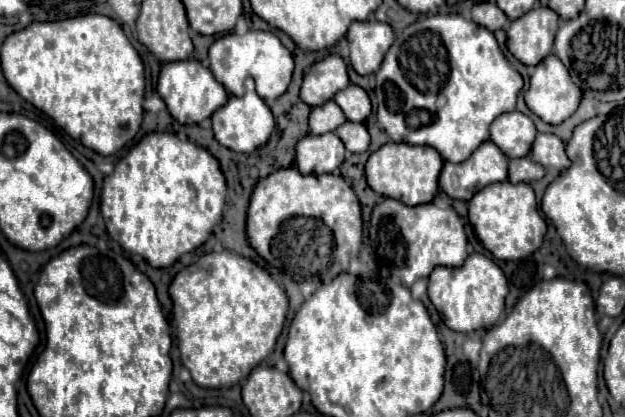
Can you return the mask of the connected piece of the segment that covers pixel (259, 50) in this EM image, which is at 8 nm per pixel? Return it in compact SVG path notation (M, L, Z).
M249 30L243 36L225 34L217 38L209 48L209 60L211 60L211 72L233 96L243 96L245 80L253 78L257 94L261 98L265 100L279 98L287 90L293 74L291 52L281 44L281 40L273 32L263 32L263 30Z

